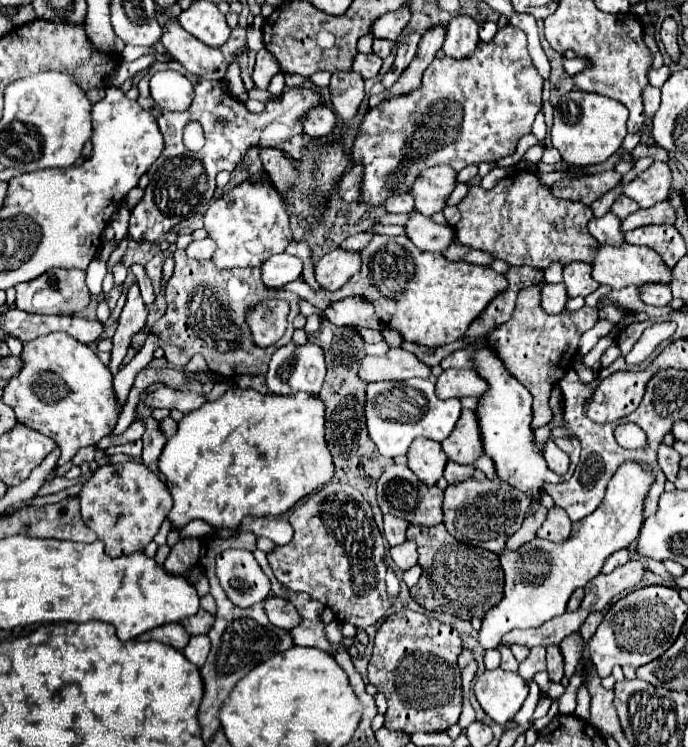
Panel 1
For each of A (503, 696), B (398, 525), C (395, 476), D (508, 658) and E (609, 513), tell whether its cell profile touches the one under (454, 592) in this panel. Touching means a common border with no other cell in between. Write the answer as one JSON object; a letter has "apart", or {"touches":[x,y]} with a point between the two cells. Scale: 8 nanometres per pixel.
{"A":"apart","B":{"touches":[406,531]},"C":{"touches":[422,525]},"D":"apart","E":{"touches":[502,587]}}

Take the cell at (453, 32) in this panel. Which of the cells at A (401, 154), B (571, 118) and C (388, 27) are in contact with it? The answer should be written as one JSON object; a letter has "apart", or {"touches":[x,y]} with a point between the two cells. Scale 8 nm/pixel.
{"A":{"touches":[463,58]},"B":"apart","C":"apart"}

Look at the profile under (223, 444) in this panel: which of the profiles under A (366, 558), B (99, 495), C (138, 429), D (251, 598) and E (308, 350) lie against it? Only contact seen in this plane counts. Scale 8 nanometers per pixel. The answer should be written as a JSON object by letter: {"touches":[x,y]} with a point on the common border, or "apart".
{"A":{"touches":[319,488]},"B":{"touches":[171,496]},"C":"apart","D":"apart","E":{"touches":[292,394]}}

